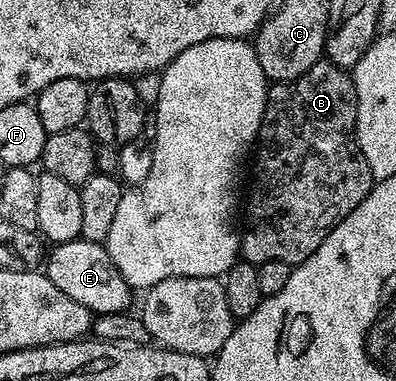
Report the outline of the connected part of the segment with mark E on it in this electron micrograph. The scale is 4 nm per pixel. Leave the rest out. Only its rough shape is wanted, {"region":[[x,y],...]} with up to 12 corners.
{"region":[[104,243],[55,244],[46,274],[96,315],[129,310],[133,288]]}

